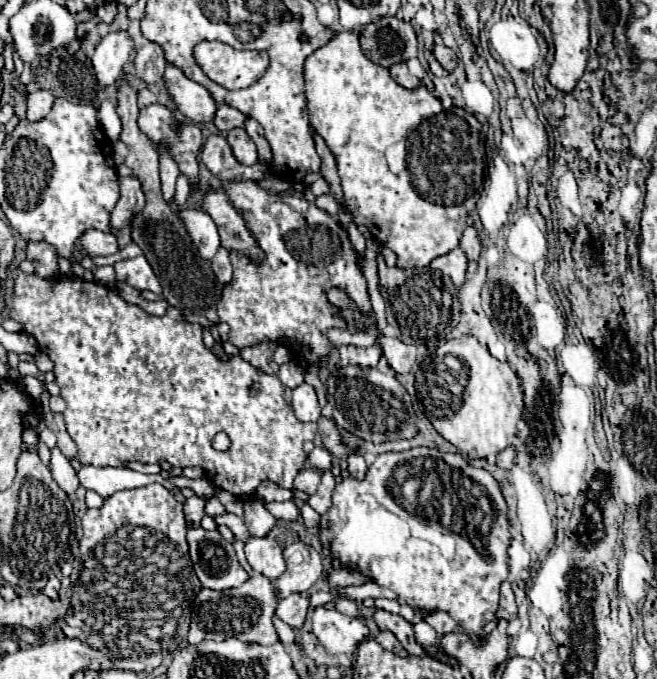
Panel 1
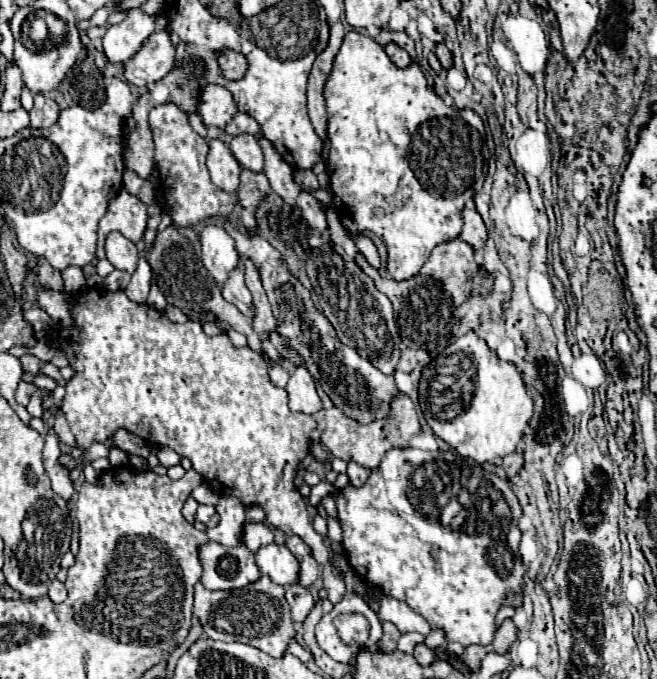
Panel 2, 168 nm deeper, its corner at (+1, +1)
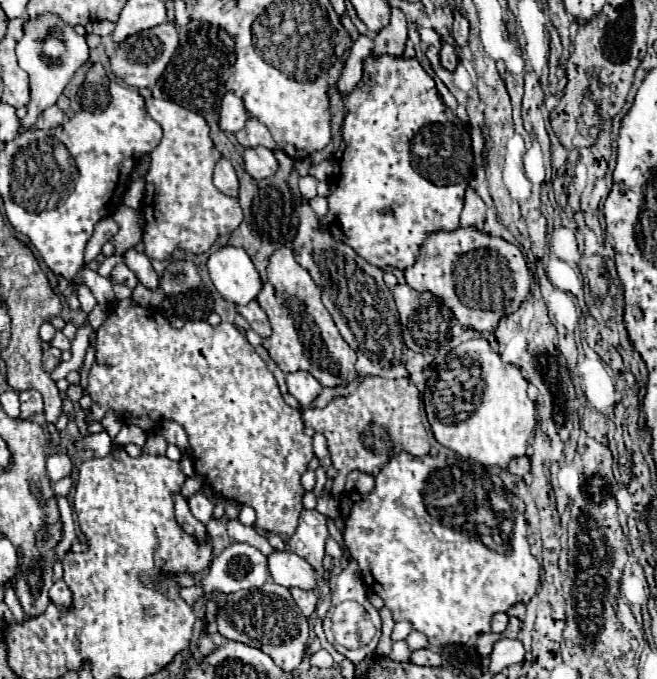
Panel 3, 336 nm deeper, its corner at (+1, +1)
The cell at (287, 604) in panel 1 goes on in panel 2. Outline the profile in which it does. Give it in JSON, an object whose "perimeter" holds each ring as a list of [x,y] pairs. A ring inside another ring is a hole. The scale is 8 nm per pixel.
{"perimeter":[[[289,585],[285,589],[285,597],[287,597],[287,603],[289,603],[289,609],[291,609],[291,619],[295,623],[301,623],[305,621],[307,613],[313,609],[313,597],[311,593],[301,587],[301,585]]]}

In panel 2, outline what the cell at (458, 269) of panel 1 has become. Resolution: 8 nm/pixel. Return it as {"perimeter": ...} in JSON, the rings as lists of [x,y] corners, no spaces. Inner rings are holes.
{"perimeter":[[[459,237],[441,243],[431,251],[427,263],[421,269],[421,275],[439,279],[451,293],[453,303],[461,305],[465,297],[471,295],[473,281],[483,275],[481,269],[475,265],[473,255],[475,251],[471,249],[471,245],[467,245]]]}

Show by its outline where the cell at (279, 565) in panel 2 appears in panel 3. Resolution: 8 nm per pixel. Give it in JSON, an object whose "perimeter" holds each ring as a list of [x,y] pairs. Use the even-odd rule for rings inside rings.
{"perimeter":[[[275,551],[269,557],[269,573],[273,581],[283,587],[315,589],[317,585],[315,569],[303,557],[291,551]]]}

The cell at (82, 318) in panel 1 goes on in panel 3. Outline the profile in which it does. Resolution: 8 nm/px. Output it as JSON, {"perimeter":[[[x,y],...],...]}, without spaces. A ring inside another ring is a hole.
{"perimeter":[[[123,299],[119,301],[111,313],[107,315],[105,323],[99,327],[97,331],[97,345],[95,345],[97,353],[95,353],[95,363],[89,371],[89,385],[87,391],[93,399],[93,407],[91,411],[87,411],[89,421],[91,419],[101,419],[109,409],[117,411],[125,423],[133,423],[137,427],[141,427],[147,433],[153,433],[159,429],[159,421],[161,419],[175,419],[177,423],[183,425],[187,437],[189,437],[189,445],[193,449],[193,459],[195,459],[195,469],[199,471],[199,475],[209,477],[209,487],[213,489],[215,495],[219,495],[221,499],[229,499],[229,501],[237,501],[241,505],[249,505],[255,509],[257,519],[255,519],[255,527],[265,529],[265,531],[273,531],[273,533],[285,533],[285,535],[293,535],[297,529],[297,519],[299,513],[303,509],[303,487],[301,487],[301,475],[307,471],[309,461],[313,459],[313,449],[311,449],[311,439],[303,433],[303,419],[301,413],[293,407],[289,407],[277,387],[277,381],[273,377],[273,373],[267,369],[265,361],[257,355],[257,351],[253,349],[253,345],[249,345],[249,341],[245,339],[245,333],[241,333],[235,325],[231,323],[221,323],[217,327],[211,327],[207,321],[187,321],[181,329],[173,329],[169,325],[169,321],[157,311],[157,309],[145,309],[139,305],[133,305],[131,299]]]}

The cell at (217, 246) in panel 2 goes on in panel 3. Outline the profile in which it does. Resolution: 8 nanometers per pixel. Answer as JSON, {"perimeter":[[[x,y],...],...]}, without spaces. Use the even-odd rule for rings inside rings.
{"perimeter":[[[221,247],[207,261],[209,275],[225,301],[247,305],[257,299],[263,281],[241,247]]]}

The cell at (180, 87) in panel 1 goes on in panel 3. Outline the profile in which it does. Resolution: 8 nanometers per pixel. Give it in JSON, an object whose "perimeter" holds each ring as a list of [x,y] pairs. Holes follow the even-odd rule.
{"perimeter":[[[225,93],[223,109],[221,109],[221,117],[219,117],[219,127],[223,131],[237,133],[239,129],[245,127],[247,119],[249,119],[249,113],[243,105],[243,99],[237,97],[235,93]]]}

